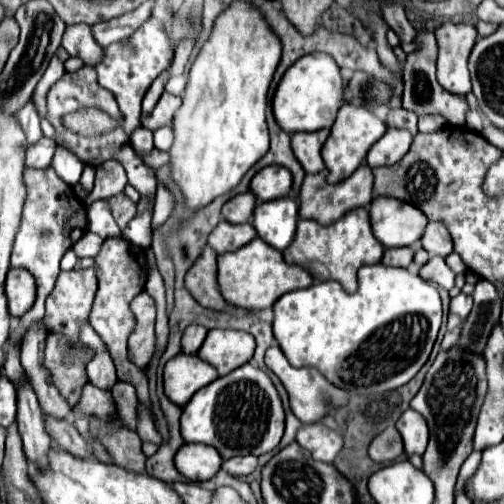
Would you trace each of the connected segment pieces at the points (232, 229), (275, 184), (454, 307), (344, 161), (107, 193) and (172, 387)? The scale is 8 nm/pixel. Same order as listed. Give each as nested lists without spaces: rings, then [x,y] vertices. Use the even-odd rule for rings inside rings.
[[[220,221],[214,231],[208,237],[208,245],[218,253],[228,253],[228,251],[236,251],[240,247],[244,247],[246,243],[250,243],[256,237],[256,231],[250,223],[242,223],[242,225],[234,225],[228,221]]]
[[[270,165],[260,169],[252,181],[250,191],[254,193],[256,201],[270,201],[274,197],[286,197],[292,185],[292,175],[288,169],[282,169],[278,165]]]
[[[460,293],[460,295],[456,295],[456,297],[450,301],[450,311],[458,313],[462,319],[468,317],[470,309],[472,309],[472,295],[464,295],[464,293]]]
[[[342,105],[338,109],[336,121],[332,125],[330,137],[326,139],[324,147],[322,147],[322,157],[328,169],[328,177],[326,181],[330,183],[338,183],[346,177],[350,177],[350,173],[354,173],[354,169],[358,169],[358,165],[364,161],[368,149],[386,133],[386,123],[370,109],[366,107],[352,107],[352,105]]]
[[[106,161],[102,165],[96,167],[96,181],[94,181],[94,189],[84,199],[86,205],[98,199],[110,199],[118,193],[124,191],[126,187],[126,173],[124,167],[118,161]]]
[[[178,353],[164,367],[164,393],[174,405],[184,407],[198,389],[206,387],[216,377],[216,369],[198,355]]]

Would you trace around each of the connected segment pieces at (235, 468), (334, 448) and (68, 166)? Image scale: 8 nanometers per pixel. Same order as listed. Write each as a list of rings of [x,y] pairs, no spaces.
[[[246,455],[246,457],[232,457],[232,459],[226,459],[222,463],[222,469],[234,477],[242,477],[242,475],[248,475],[252,473],[256,467],[256,457],[254,455]]]
[[[320,421],[314,425],[302,425],[296,433],[296,441],[300,447],[310,451],[312,459],[324,463],[332,463],[342,449],[342,435]]]
[[[58,147],[56,153],[54,153],[54,159],[52,159],[52,167],[56,169],[56,173],[58,173],[68,185],[76,185],[76,183],[80,181],[84,163],[82,163],[76,155],[72,155],[68,149]]]

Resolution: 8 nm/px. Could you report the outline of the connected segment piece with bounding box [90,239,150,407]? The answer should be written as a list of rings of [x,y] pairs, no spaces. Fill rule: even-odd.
[[[106,239],[102,243],[102,249],[100,249],[98,257],[94,259],[94,263],[96,263],[96,277],[98,277],[98,293],[94,299],[92,313],[90,313],[90,325],[106,343],[110,357],[116,365],[118,379],[134,385],[138,391],[138,397],[150,407],[146,373],[142,373],[142,369],[138,369],[128,359],[128,351],[126,351],[128,335],[134,329],[134,315],[130,311],[130,301],[144,289],[148,269],[150,269],[148,259],[146,259],[146,251],[138,249],[136,245],[130,245],[130,241],[124,241],[124,239]]]

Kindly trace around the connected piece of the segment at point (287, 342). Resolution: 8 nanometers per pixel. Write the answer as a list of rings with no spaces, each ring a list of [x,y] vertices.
[[[382,263],[360,267],[358,291],[346,293],[338,281],[314,283],[282,295],[274,303],[274,337],[294,367],[316,367],[332,385],[354,395],[382,393],[406,385],[426,363],[442,323],[442,303],[438,289],[408,269],[386,267]]]

